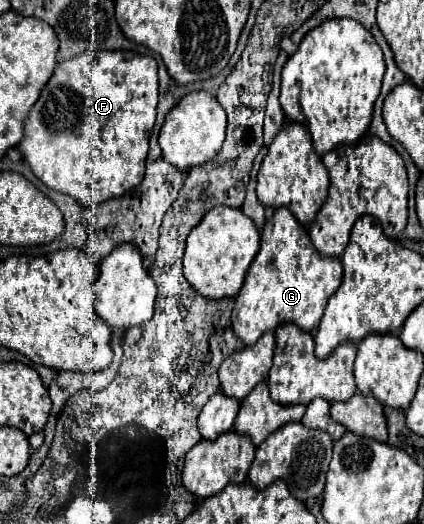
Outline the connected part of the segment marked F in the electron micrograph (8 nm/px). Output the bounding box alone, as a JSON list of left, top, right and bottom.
[17,51,157,207]

